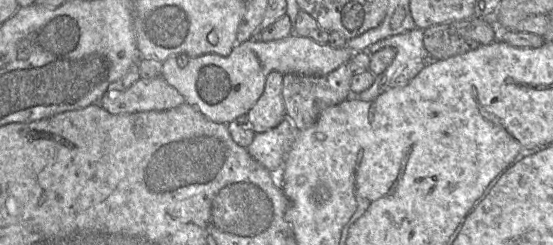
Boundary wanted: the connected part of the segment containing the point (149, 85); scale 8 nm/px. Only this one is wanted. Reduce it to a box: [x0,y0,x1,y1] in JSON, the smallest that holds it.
[98,76,183,114]

